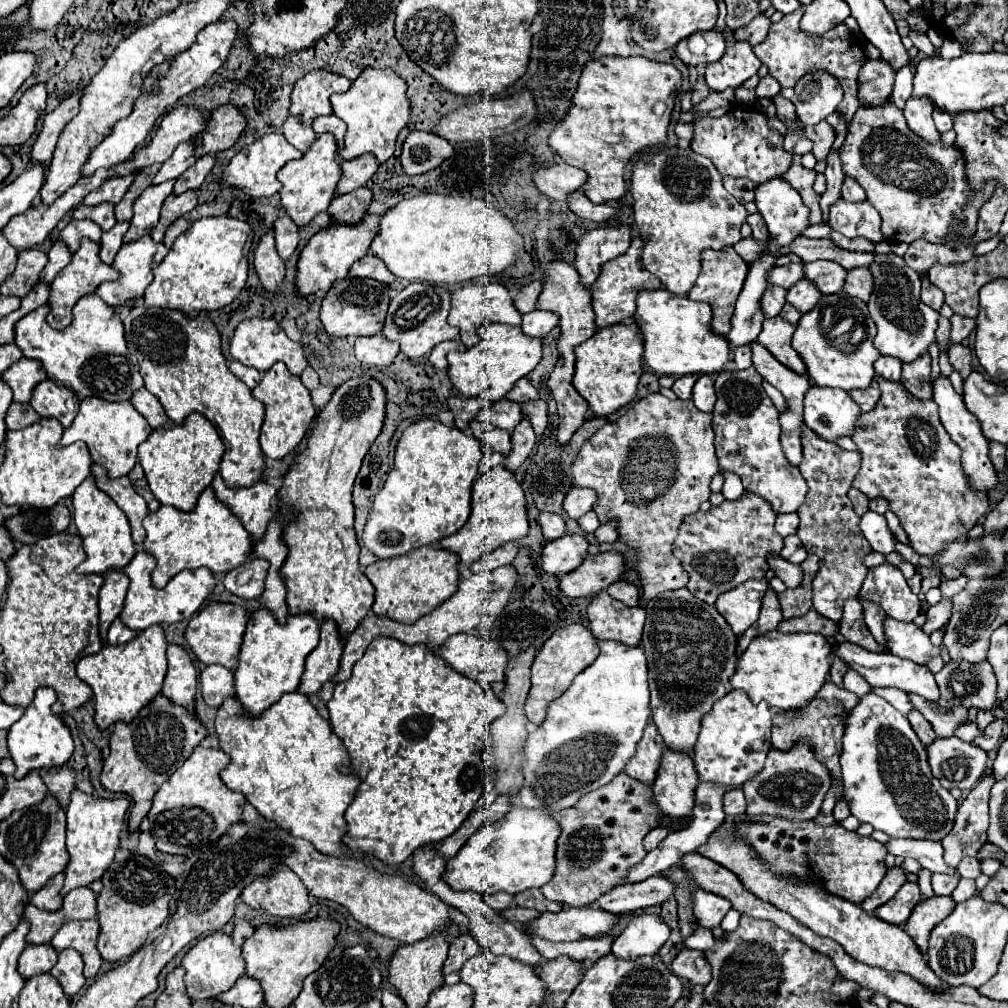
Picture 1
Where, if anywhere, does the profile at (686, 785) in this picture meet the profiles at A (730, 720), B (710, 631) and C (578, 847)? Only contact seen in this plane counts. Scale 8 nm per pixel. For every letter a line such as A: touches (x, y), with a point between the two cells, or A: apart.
A: touches (694, 768)
B: touches (678, 751)
C: touches (654, 799)

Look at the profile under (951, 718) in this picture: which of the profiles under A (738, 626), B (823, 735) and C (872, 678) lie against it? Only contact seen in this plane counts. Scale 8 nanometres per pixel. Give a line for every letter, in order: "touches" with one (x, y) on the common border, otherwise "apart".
A: apart
B: apart
C: touches (921, 696)

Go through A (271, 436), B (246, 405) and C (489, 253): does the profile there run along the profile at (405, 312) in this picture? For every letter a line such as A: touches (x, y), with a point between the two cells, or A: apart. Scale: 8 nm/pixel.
A: apart
B: apart
C: touches (431, 283)

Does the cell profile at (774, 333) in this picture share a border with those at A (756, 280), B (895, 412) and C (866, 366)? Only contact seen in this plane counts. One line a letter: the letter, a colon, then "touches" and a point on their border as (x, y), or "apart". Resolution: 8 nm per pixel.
A: touches (760, 329)
B: apart
C: touches (798, 352)

